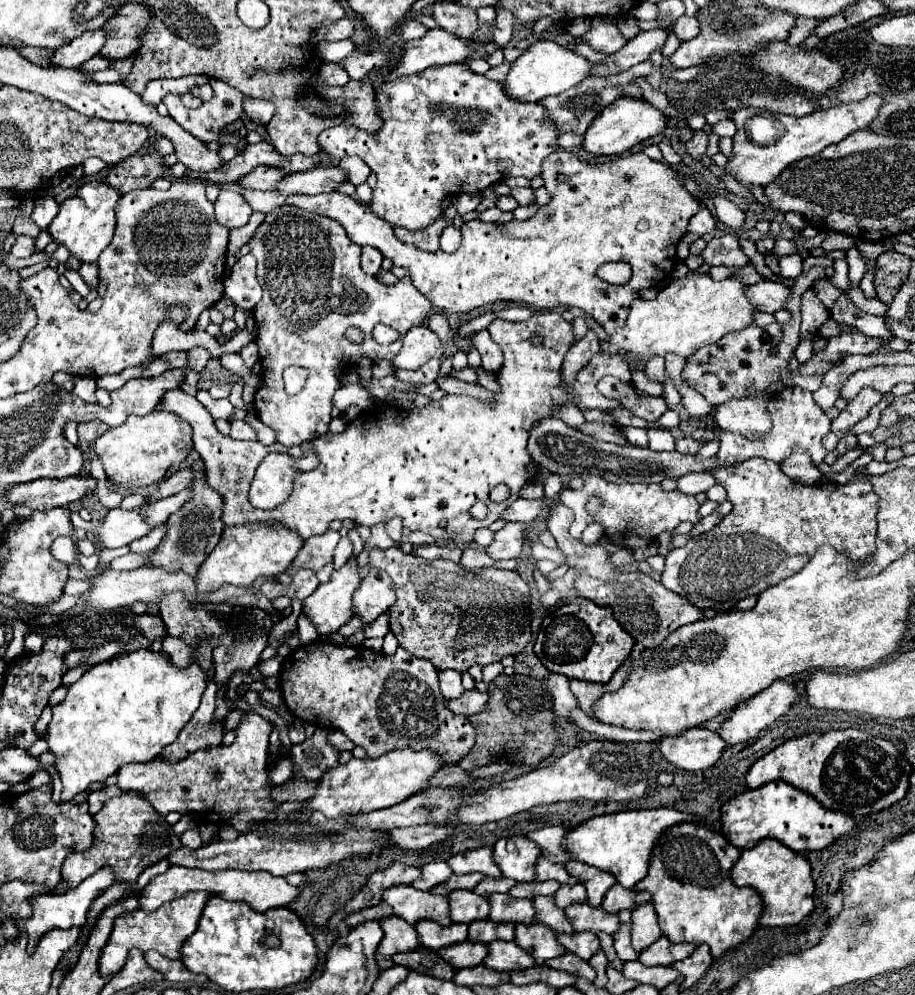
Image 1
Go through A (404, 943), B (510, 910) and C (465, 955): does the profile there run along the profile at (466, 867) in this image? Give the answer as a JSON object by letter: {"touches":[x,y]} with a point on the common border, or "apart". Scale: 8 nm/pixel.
{"A":"apart","B":"apart","C":"apart"}

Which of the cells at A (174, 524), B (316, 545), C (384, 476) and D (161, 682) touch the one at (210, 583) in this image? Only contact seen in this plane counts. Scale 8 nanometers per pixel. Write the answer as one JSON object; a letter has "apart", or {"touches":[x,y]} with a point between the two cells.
{"A":{"touches":[211,551]},"B":{"touches":[298,552]},"C":{"touches":[269,522]},"D":"apart"}

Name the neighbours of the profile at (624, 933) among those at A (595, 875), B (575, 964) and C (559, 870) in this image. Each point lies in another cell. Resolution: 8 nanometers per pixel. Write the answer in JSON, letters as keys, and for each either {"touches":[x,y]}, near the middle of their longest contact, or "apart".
{"A":"apart","B":"apart","C":"apart"}

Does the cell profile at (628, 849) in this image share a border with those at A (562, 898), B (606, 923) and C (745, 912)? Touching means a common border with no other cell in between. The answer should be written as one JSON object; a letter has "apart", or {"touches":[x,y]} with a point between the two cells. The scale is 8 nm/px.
{"A":"apart","B":"apart","C":{"touches":[664,833]}}

